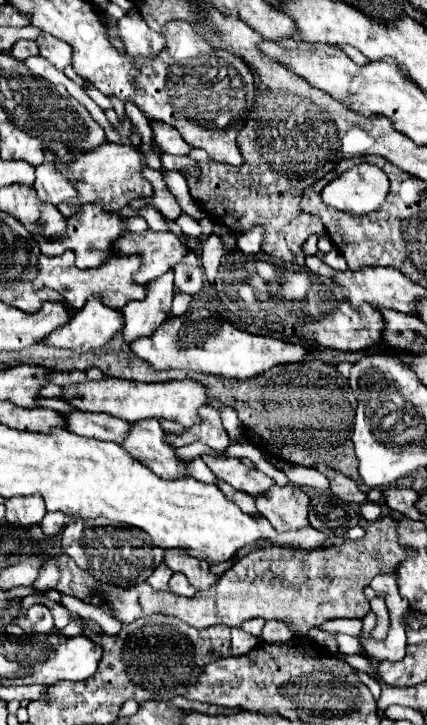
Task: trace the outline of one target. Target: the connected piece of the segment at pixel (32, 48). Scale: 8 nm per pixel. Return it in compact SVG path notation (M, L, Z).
M24 40L16 42L10 50L10 54L16 58L16 60L26 60L28 56L38 56L38 46L36 44L24 44Z

